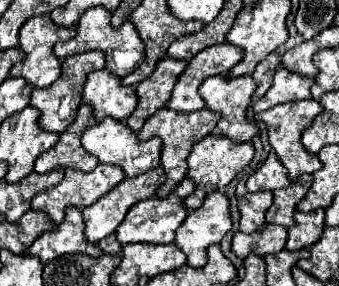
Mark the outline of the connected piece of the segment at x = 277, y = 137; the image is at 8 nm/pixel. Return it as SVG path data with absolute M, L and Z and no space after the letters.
M300 100L300 102L294 102L294 104L280 104L280 106L274 106L262 114L256 114L256 120L262 120L268 128L268 138L270 138L270 146L274 148L278 160L286 166L288 170L288 178L294 180L296 176L300 174L312 174L316 170L322 168L322 162L318 160L318 156L306 152L306 148L300 144L300 134L302 130L312 122L312 118L316 114L322 112L322 106L316 102L316 100Z

